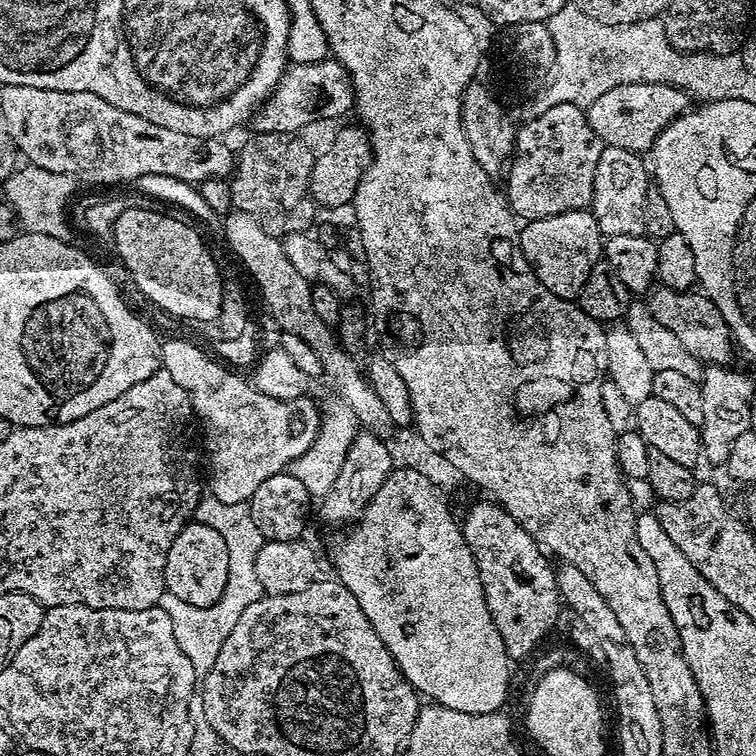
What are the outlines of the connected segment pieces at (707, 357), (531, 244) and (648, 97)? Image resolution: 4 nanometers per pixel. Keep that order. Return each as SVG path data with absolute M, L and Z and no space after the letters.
M660 286L652 290L646 303L653 317L673 332L681 341L681 345L694 358L700 360L702 365L731 365L734 341L730 326L726 322L726 318L722 318L722 310L718 310L718 306L714 306L714 302L709 296L695 292L697 291L675 292L672 288Z
M588 210L563 212L550 218L530 220L518 232L520 249L538 282L542 282L550 294L570 301L579 297L586 278L590 278L590 270L601 263L605 239L598 222Z
M634 82L614 86L606 90L606 94L598 94L594 102L589 104L586 113L590 130L598 134L601 144L618 146L618 150L630 150L637 154L644 154L651 149L653 142L662 134L674 120L684 112L689 111L690 97L688 93L674 86L665 84L647 84Z

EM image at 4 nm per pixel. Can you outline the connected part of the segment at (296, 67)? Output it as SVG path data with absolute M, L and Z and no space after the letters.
M335 58L309 64L289 63L270 95L255 109L254 128L256 132L296 134L301 131L299 128L314 123L319 116L324 120L336 120L350 112L353 106L352 79Z

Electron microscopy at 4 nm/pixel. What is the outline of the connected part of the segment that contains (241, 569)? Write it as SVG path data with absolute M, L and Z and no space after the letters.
M211 494L205 495L196 507L195 523L214 526L218 534L226 538L226 550L230 554L230 574L226 578L226 590L214 606L190 606L190 602L182 602L182 598L174 598L166 590L162 594L158 607L166 610L166 614L172 619L174 626L174 638L178 638L178 646L182 646L182 654L190 658L190 666L198 674L203 674L214 666L218 653L230 638L230 630L242 618L246 606L258 602L265 595L264 587L258 574L258 550L262 550L265 544L263 534L254 526L254 518L250 514L247 503L233 504L220 502Z

